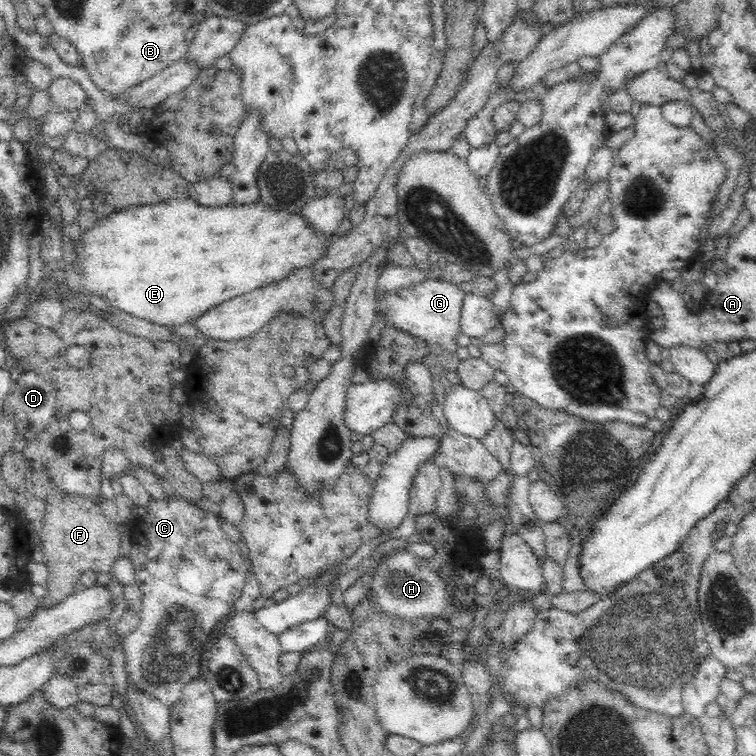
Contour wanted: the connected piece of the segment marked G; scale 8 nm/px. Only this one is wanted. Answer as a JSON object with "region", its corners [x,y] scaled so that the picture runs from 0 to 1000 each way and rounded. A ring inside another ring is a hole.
{"region":[[[569,369],[556,376],[537,380],[522,385],[520,388],[509,388],[505,393],[499,390],[499,414],[504,413],[508,415],[509,434],[516,431],[524,434],[528,439],[534,439],[541,444],[548,444],[556,450],[561,450],[566,454],[581,455],[590,463],[603,464],[606,458],[603,456],[603,446],[610,442],[610,409],[611,399],[615,388],[611,385],[608,377],[594,374],[593,372],[582,372],[582,369]]]}

